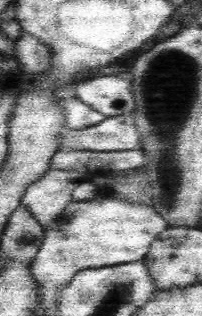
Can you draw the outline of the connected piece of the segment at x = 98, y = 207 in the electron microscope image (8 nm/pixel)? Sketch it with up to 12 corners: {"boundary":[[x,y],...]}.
{"boundary":[[125,199],[73,201],[31,275],[57,293],[79,271],[145,261],[171,225]]}

